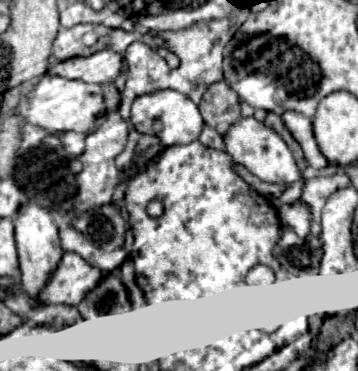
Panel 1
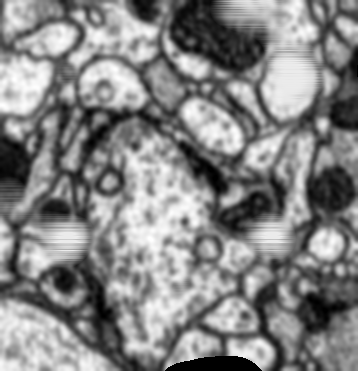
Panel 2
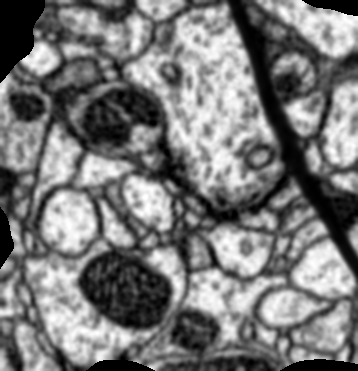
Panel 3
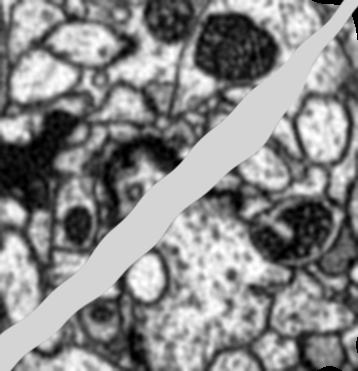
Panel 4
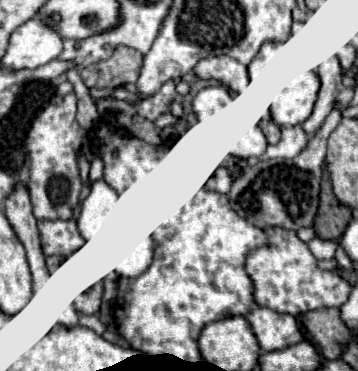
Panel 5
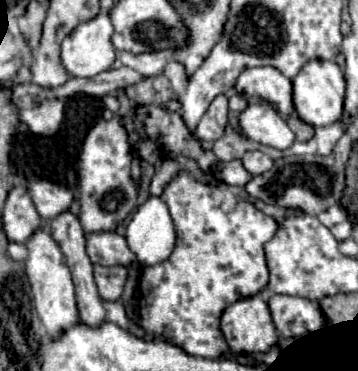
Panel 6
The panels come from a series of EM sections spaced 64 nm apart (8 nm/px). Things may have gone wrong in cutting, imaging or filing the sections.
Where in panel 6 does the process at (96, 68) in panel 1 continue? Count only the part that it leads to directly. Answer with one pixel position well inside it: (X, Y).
(144, 23)

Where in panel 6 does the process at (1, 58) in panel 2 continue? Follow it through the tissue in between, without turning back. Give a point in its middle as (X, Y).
(88, 51)

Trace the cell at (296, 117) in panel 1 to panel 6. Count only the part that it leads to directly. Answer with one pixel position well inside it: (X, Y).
(267, 80)

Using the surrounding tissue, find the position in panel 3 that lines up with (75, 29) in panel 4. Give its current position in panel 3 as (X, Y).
(285, 322)

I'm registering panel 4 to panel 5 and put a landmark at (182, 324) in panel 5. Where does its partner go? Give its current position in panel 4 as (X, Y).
(197, 353)

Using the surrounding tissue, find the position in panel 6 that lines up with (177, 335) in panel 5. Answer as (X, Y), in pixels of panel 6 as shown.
(196, 323)

